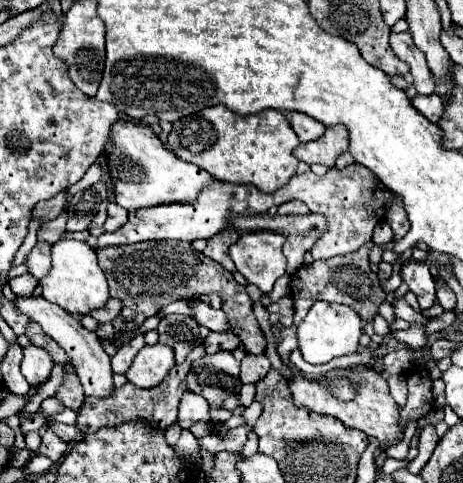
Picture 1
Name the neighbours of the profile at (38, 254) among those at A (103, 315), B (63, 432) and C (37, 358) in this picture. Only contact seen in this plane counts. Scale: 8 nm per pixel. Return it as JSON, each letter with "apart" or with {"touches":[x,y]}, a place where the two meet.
{"A":"apart","B":"apart","C":"apart"}

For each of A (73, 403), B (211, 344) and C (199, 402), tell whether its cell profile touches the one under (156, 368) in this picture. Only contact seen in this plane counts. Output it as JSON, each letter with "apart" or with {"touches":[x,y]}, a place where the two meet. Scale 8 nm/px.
{"A":"apart","B":"apart","C":"apart"}

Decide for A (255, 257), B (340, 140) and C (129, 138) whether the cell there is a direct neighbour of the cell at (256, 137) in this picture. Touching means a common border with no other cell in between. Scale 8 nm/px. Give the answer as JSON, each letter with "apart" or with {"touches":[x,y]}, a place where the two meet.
{"A":"apart","B":{"touches":[294,154]},"C":{"touches":[190,162]}}

